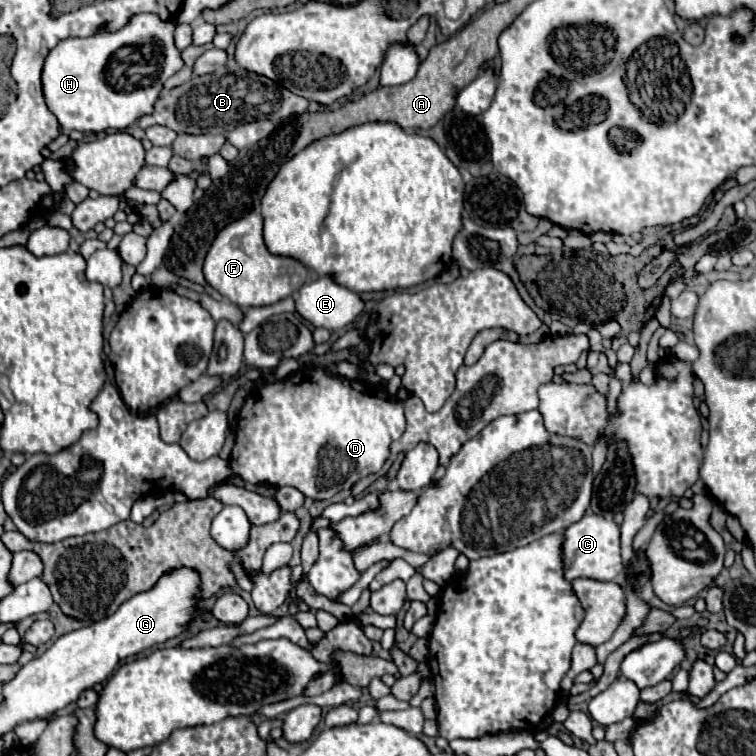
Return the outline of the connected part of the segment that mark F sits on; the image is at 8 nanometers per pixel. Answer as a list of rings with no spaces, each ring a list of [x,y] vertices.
[[[249,213],[225,225],[213,239],[205,263],[205,281],[217,289],[225,299],[239,307],[273,305],[295,293],[307,277],[307,267],[289,257],[271,255],[263,243],[263,219],[259,213]]]

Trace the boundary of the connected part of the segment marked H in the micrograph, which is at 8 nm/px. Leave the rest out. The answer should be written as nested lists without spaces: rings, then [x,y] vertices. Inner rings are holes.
[[[135,15],[117,33],[101,33],[89,39],[63,39],[49,51],[43,63],[41,83],[47,109],[57,117],[65,131],[77,129],[83,133],[103,133],[107,129],[121,131],[141,115],[149,115],[163,83],[183,67],[179,49],[173,43],[173,31],[175,21],[161,23],[157,15]],[[129,43],[145,45],[137,47]],[[157,55],[161,55],[159,69]]]

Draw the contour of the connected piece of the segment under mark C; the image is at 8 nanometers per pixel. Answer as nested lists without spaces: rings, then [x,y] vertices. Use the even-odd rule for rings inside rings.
[[[583,515],[581,521],[569,525],[563,531],[563,569],[565,579],[573,581],[577,577],[589,577],[597,581],[613,581],[621,573],[621,553],[619,553],[619,527],[613,519],[601,515]]]

